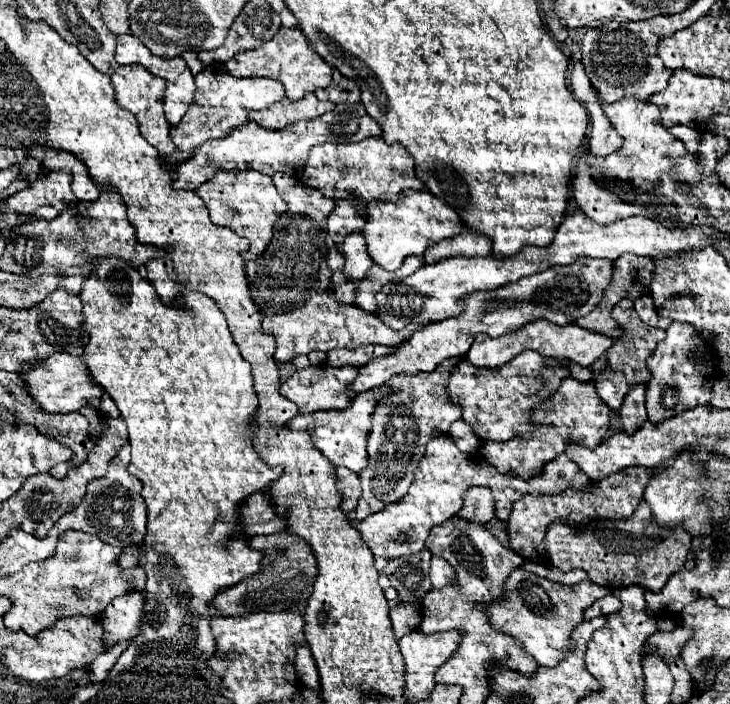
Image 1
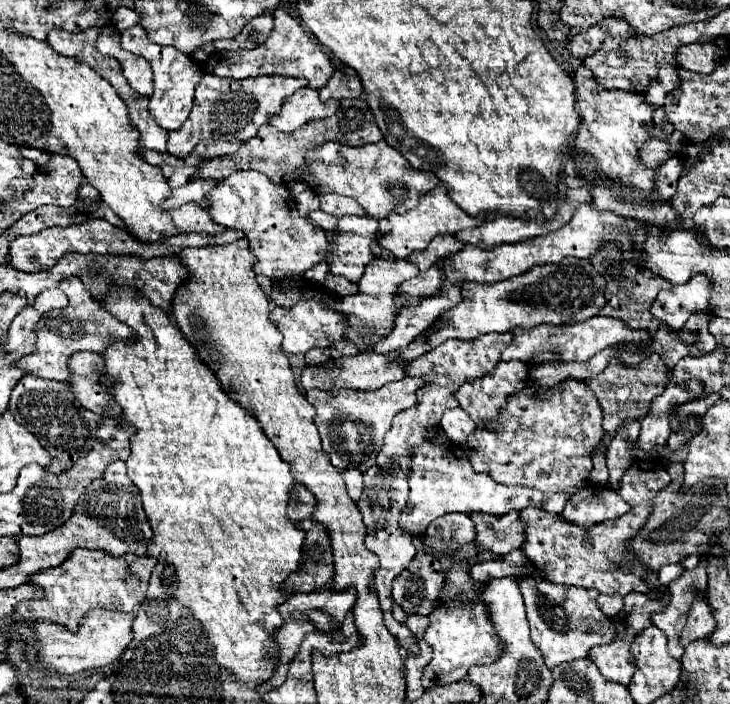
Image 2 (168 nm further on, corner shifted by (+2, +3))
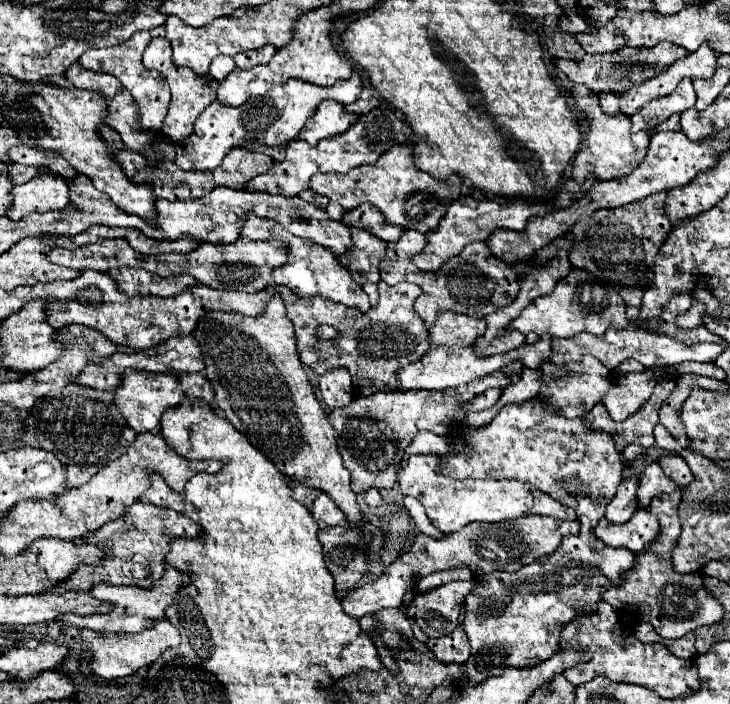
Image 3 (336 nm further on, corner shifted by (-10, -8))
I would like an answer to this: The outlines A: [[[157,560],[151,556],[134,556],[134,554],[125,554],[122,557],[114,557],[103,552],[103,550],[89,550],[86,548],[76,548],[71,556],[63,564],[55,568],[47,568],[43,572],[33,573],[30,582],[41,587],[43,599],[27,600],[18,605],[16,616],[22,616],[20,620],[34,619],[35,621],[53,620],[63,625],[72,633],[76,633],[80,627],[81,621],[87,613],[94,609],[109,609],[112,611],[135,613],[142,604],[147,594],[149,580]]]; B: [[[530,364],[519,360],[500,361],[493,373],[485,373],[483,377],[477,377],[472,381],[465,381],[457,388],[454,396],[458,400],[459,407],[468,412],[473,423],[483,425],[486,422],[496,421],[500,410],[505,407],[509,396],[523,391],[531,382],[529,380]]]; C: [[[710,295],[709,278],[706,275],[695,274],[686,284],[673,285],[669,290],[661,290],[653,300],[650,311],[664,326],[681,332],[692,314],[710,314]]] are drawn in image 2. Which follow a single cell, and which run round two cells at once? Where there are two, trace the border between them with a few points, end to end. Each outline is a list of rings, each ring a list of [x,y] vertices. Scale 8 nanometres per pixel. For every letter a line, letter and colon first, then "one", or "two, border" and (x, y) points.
A: one
B: one
C: one

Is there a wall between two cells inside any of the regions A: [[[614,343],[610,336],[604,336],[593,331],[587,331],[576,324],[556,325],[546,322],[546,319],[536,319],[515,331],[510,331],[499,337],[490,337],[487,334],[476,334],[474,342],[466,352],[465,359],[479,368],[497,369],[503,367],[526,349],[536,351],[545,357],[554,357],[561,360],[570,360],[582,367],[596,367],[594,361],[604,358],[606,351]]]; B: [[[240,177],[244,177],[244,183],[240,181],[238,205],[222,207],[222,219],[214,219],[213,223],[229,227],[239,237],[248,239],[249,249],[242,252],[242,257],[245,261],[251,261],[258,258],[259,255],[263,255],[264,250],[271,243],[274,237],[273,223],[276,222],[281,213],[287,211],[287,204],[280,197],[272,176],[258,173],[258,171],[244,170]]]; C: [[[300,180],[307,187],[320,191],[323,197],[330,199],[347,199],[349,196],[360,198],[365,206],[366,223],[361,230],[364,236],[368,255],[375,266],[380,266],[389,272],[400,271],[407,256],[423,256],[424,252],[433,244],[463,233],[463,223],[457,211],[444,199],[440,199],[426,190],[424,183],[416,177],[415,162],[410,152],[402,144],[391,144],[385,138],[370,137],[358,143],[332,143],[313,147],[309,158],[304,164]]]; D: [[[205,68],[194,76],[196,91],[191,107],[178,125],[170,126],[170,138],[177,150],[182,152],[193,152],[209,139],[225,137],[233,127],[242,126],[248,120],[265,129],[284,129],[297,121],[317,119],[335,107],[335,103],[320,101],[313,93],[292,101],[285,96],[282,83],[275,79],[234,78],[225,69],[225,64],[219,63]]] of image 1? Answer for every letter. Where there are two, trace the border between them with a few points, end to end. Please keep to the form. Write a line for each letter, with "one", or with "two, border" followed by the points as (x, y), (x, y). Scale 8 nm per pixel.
A: one
B: one
C: two, border (425, 189), (406, 188), (394, 201), (373, 199), (365, 206)
D: two, border (285, 96), (265, 108), (251, 109), (248, 112), (249, 119)

